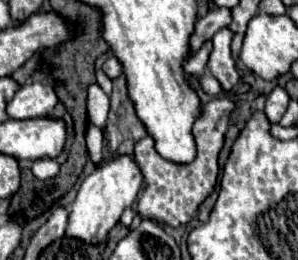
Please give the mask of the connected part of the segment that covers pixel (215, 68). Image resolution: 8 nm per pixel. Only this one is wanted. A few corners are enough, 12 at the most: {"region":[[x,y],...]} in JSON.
{"region":[[232,32],[212,38],[208,70],[226,94],[240,80],[230,56]]}

